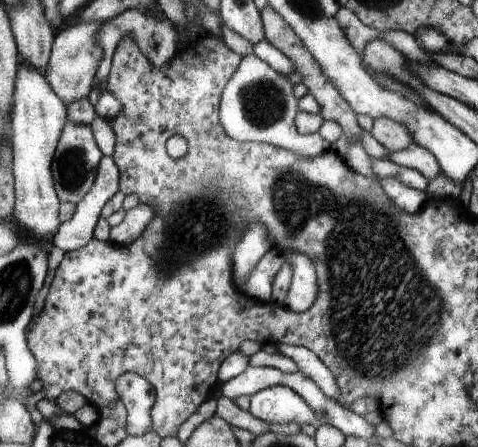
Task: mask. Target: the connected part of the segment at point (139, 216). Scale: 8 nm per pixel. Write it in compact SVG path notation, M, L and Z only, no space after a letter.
M138 204L136 208L128 210L126 216L122 218L122 222L114 228L110 228L110 240L108 242L114 242L114 244L130 244L134 242L142 230L146 228L146 224L152 220L154 212L150 206L146 204Z

